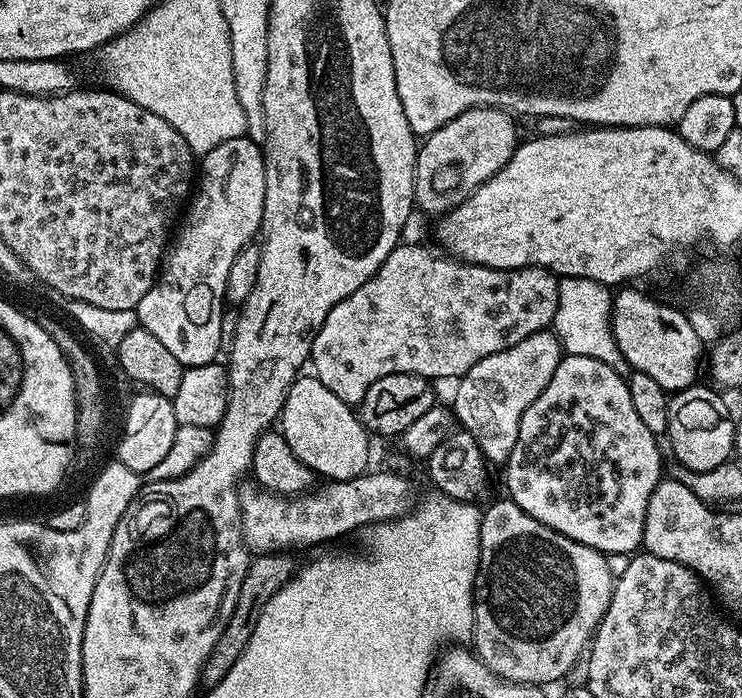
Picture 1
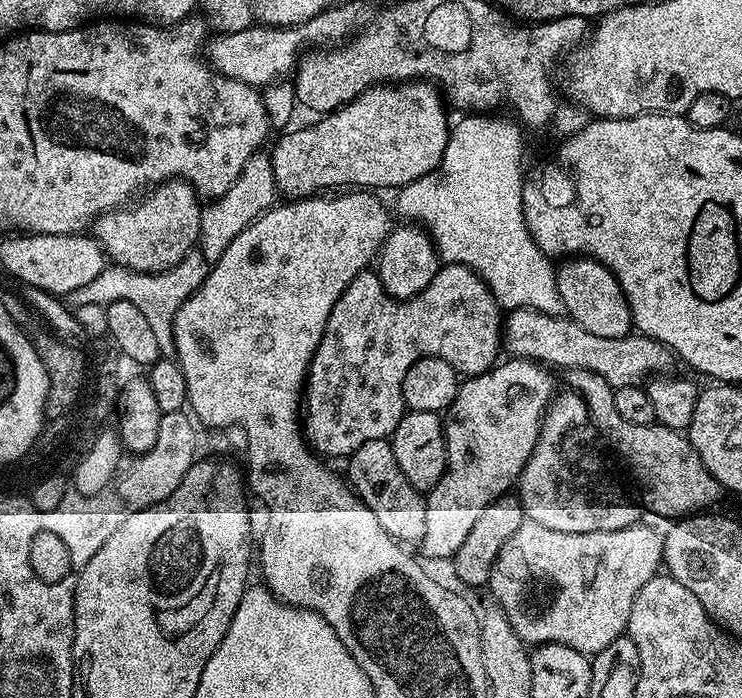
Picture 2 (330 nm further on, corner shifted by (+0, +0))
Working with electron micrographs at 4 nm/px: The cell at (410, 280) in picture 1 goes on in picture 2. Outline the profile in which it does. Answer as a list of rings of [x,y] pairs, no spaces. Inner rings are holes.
[[[444,264],[434,274],[430,286],[426,286],[426,290],[422,290],[409,300],[396,300],[392,296],[387,296],[379,275],[372,270],[362,271],[354,278],[354,282],[350,282],[350,286],[346,286],[346,290],[340,295],[338,302],[334,302],[334,310],[330,310],[330,318],[326,322],[326,330],[322,334],[322,342],[312,356],[312,365],[308,368],[306,387],[302,392],[303,399],[306,401],[306,415],[303,417],[302,424],[306,429],[307,443],[321,457],[341,456],[341,458],[347,458],[352,455],[354,450],[358,450],[358,446],[362,446],[366,442],[385,439],[384,416],[396,418],[405,411],[404,399],[402,398],[402,378],[406,378],[406,370],[410,370],[410,366],[414,366],[414,362],[418,362],[424,356],[442,358],[446,362],[450,362],[450,366],[454,366],[457,374],[467,378],[481,376],[484,372],[487,372],[489,368],[497,363],[498,357],[496,355],[501,355],[501,352],[502,307],[494,298],[494,294],[484,284],[484,281],[480,279],[480,275],[474,270],[470,270],[461,264]]]

